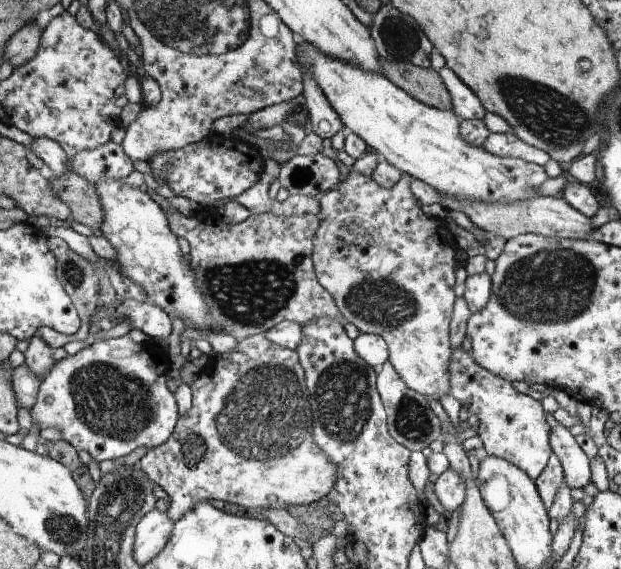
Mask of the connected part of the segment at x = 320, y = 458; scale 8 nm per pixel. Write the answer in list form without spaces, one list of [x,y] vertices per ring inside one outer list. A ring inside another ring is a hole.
[[[264,334],[242,339],[233,353],[221,353],[207,363],[190,385],[192,407],[163,445],[149,448],[139,465],[169,496],[167,515],[176,522],[206,499],[221,499],[247,509],[305,506],[327,496],[337,482],[337,465],[316,444],[305,369],[296,350],[282,348]]]

